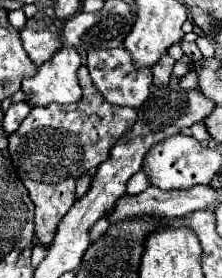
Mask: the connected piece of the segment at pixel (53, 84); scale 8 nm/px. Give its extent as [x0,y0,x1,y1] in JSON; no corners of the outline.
[21,48,81,106]

